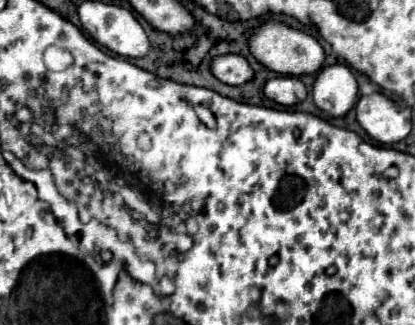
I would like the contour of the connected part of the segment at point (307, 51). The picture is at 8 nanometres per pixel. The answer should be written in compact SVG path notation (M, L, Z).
M268 21L258 31L252 33L250 49L252 49L252 55L264 67L268 67L276 73L282 73L282 75L296 75L296 77L310 75L310 73L316 73L324 61L324 49L312 35L306 35L302 31L296 31L292 27L286 27L284 23L276 23L276 21Z

